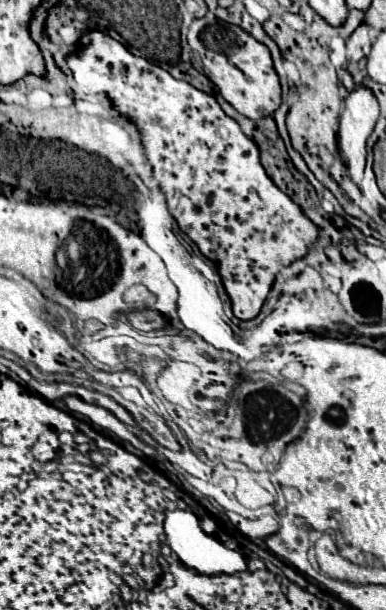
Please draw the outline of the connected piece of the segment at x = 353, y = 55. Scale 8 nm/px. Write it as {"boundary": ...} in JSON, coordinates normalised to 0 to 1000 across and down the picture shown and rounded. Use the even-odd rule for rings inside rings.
{"boundary":[[[933,38],[917,54],[896,64],[896,113],[922,107],[938,93],[948,93],[959,87],[959,41],[953,38]]]}

